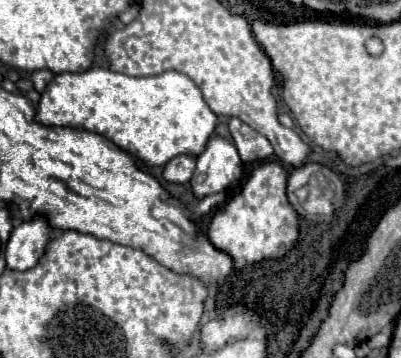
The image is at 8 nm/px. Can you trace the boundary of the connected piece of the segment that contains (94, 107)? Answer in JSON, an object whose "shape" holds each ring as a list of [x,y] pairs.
{"shape":[[[108,68],[58,74],[42,92],[36,120],[46,126],[70,126],[102,134],[146,166],[164,166],[180,154],[200,156],[218,126],[218,116],[204,102],[200,88],[186,74],[174,70],[142,78]]]}

